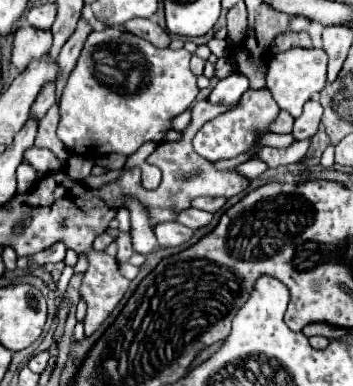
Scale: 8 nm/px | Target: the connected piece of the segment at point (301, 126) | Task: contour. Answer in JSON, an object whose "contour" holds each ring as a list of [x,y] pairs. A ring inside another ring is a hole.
{"contour":[[[314,99],[306,101],[302,115],[294,121],[294,129],[292,129],[294,139],[310,139],[318,131],[320,117],[322,117],[322,105]]]}

